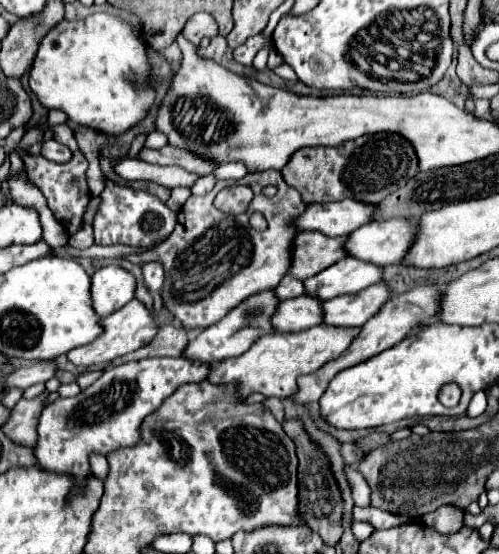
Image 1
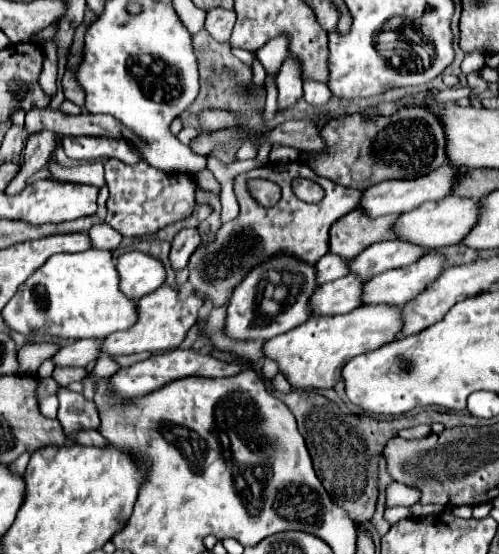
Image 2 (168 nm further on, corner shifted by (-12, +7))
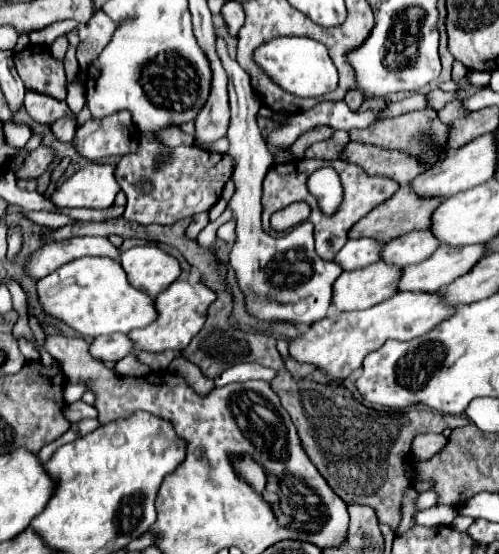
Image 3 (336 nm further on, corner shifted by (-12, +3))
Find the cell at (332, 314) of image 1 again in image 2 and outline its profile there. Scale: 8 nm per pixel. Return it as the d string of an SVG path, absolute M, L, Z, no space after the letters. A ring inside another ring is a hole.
M428 253L416 263L404 269L392 269L376 275L362 285L362 305L404 305L414 299L418 291L424 291L432 283L442 267L446 265L444 257L438 253Z

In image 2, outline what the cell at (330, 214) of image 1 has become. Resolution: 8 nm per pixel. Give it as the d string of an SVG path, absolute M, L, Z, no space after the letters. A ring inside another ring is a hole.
M446 165L446 167L440 167L440 169L432 171L432 175L424 175L420 179L404 179L404 181L392 179L392 181L372 185L372 187L362 191L358 211L362 211L368 217L382 217L382 215L390 215L390 213L400 215L400 213L412 211L414 207L418 207L418 205L422 205L426 201L436 201L440 197L446 197L450 193L454 181L458 179L458 175L460 175L460 171L456 167Z

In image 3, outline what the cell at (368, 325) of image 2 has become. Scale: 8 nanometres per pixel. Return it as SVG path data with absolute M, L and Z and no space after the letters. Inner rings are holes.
M400 291L398 295L386 299L376 307L364 311L344 311L312 323L302 333L302 337L290 341L290 355L296 361L314 363L320 371L326 371L330 375L330 381L342 381L350 373L360 369L364 357L380 349L388 339L412 341L432 331L438 323L450 319L454 313L456 307L448 307L440 293Z

